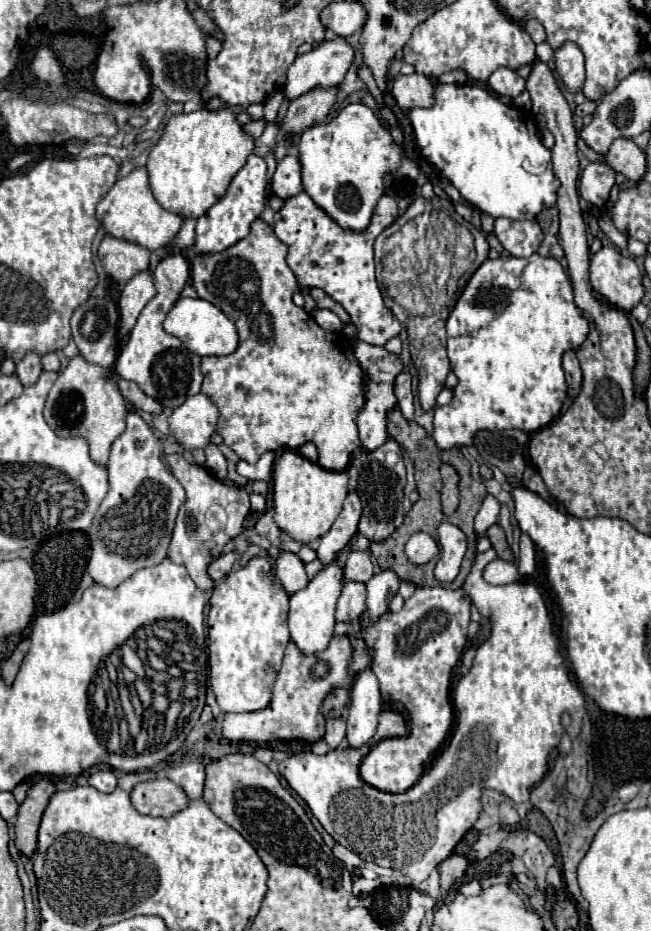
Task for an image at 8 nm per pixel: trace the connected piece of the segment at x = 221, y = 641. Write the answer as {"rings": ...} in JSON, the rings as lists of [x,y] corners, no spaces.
{"rings":[[[257,555],[249,559],[239,571],[225,575],[219,585],[215,585],[211,595],[211,609],[206,625],[209,629],[209,681],[215,693],[215,699],[223,713],[249,713],[269,707],[273,697],[273,683],[283,663],[283,653],[289,643],[288,611],[289,595],[283,591],[271,573],[273,565],[267,557]]]}

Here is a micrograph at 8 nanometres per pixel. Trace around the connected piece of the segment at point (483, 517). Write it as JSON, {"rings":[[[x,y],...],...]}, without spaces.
{"rings":[[[487,495],[487,497],[483,499],[483,505],[481,505],[481,509],[479,509],[477,517],[475,517],[475,533],[477,533],[479,537],[483,537],[483,533],[485,533],[485,529],[487,529],[489,525],[497,523],[499,507],[501,507],[501,505],[499,505],[499,501],[497,501],[493,495]]]}

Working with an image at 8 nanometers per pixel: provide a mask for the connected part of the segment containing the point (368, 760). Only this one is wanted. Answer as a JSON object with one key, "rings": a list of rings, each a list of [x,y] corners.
{"rings":[[[417,587],[417,591],[415,591],[415,595],[413,597],[409,597],[407,601],[405,601],[405,605],[403,605],[403,609],[399,611],[399,613],[393,613],[393,611],[385,611],[375,623],[371,623],[371,625],[367,625],[367,627],[363,627],[361,625],[361,621],[353,621],[353,623],[337,623],[335,625],[335,633],[337,635],[349,635],[349,637],[353,637],[353,639],[363,639],[365,643],[367,643],[367,647],[371,649],[371,657],[373,657],[373,663],[371,663],[371,671],[377,675],[377,679],[379,679],[379,689],[381,689],[381,701],[383,703],[401,703],[403,707],[405,707],[405,711],[407,711],[407,715],[409,715],[409,735],[407,737],[401,737],[401,739],[397,739],[397,743],[395,745],[391,745],[390,738],[384,739],[380,741],[376,746],[369,751],[369,755],[363,759],[363,763],[361,763],[361,777],[365,779],[365,783],[369,783],[371,787],[375,787],[375,789],[379,789],[379,791],[387,791],[387,793],[405,793],[407,789],[411,789],[417,781],[419,781],[419,777],[423,775],[423,771],[425,771],[425,765],[429,763],[429,759],[435,755],[435,751],[441,747],[447,740],[449,733],[453,725],[453,707],[450,699],[450,681],[451,681],[451,669],[457,665],[457,661],[459,661],[459,657],[461,657],[461,651],[463,651],[463,647],[465,647],[465,641],[467,641],[467,627],[469,627],[469,609],[471,609],[471,601],[465,597],[465,593],[463,593],[463,589],[445,589],[445,587]]]}

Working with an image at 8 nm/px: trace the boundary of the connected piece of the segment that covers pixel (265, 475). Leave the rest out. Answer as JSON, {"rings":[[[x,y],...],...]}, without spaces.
{"rings":[[[267,451],[261,455],[261,459],[257,463],[247,463],[247,461],[239,461],[237,463],[237,473],[247,477],[249,481],[271,481],[271,473],[273,473],[273,451]]]}

